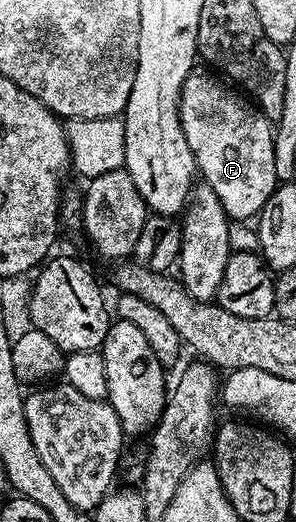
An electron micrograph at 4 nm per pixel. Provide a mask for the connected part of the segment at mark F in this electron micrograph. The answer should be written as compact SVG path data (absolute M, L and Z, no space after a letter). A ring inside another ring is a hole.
M197 65L182 86L179 114L182 131L195 155L202 180L219 196L222 208L234 222L256 218L279 185L274 168L274 128L266 114L249 109L208 68Z

